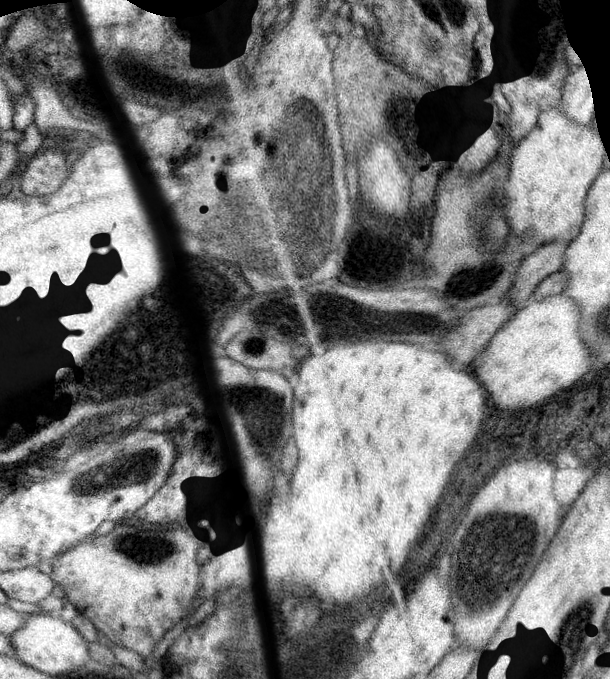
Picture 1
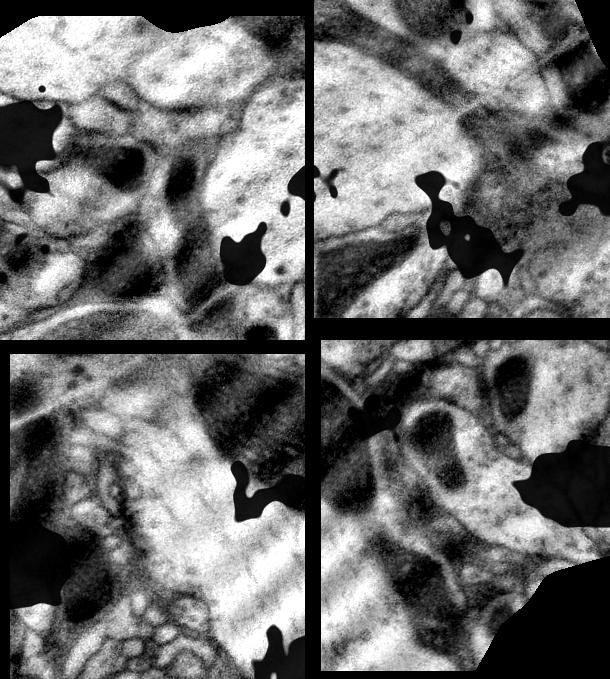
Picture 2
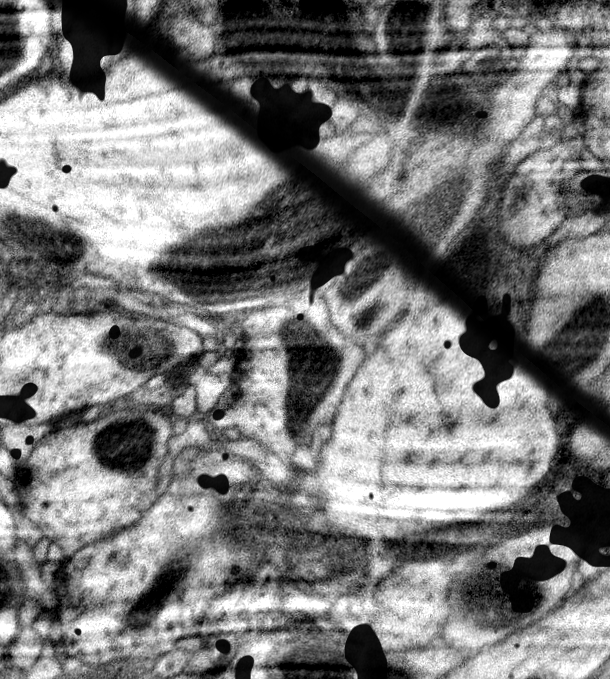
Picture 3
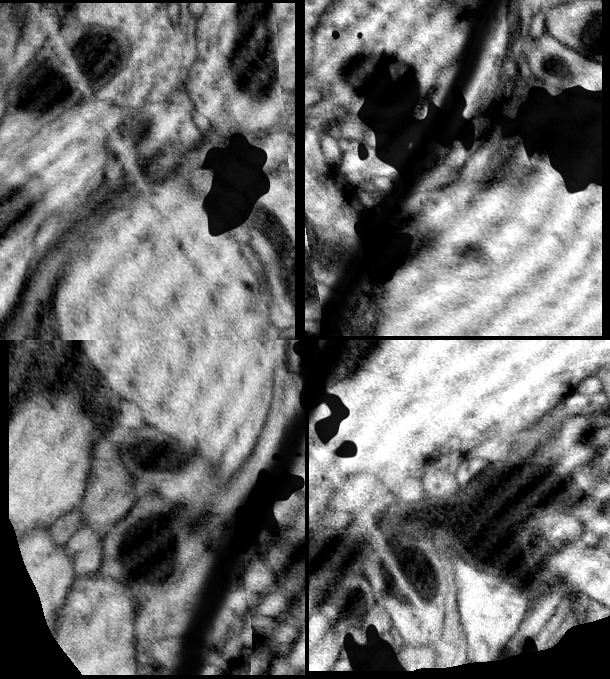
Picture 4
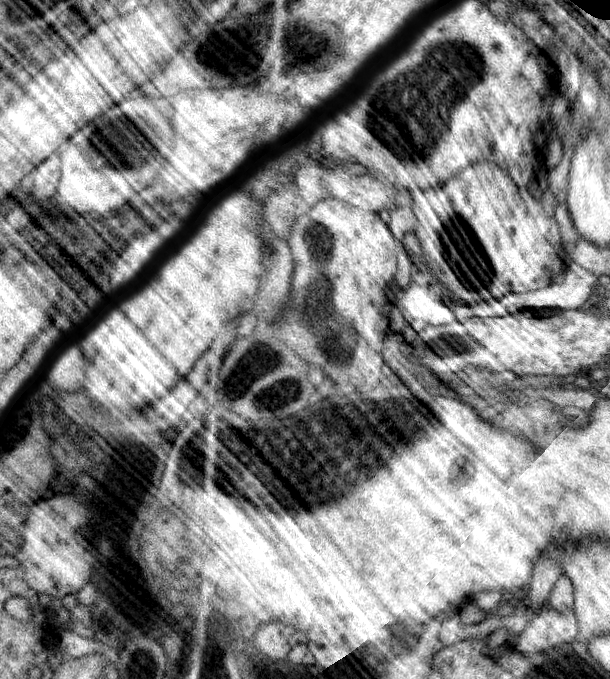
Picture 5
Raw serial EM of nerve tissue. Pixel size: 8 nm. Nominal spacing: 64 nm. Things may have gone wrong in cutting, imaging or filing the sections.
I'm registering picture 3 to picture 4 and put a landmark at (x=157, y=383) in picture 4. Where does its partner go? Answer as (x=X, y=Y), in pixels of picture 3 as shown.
(x=519, y=404)

